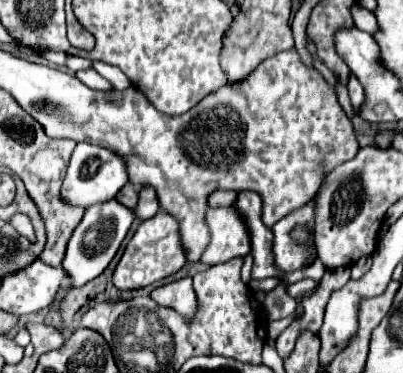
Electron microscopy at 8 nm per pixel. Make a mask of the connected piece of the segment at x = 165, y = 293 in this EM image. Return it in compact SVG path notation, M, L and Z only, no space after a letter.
M183 278L183 280L169 282L165 286L159 286L151 292L151 298L161 306L177 310L185 318L191 318L197 310L197 296L195 296L191 278Z

